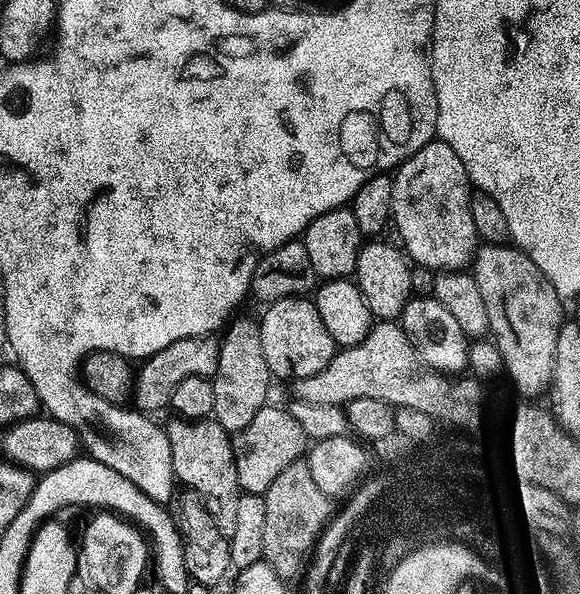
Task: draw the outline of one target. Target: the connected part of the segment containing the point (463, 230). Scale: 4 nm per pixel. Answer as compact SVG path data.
M439 139L424 144L413 156L401 161L393 176L392 227L401 235L403 251L414 265L434 270L461 270L472 261L478 247L475 222L471 222L471 185L469 175L459 162L459 154Z

